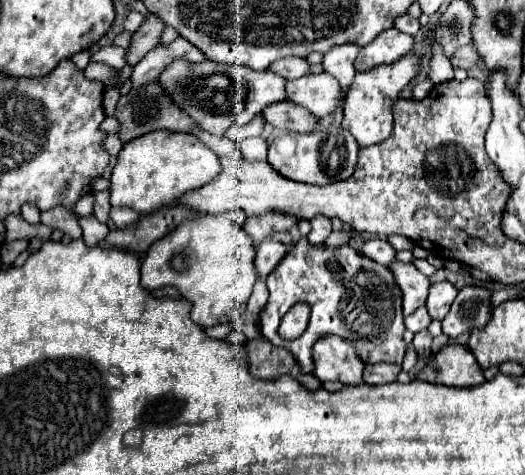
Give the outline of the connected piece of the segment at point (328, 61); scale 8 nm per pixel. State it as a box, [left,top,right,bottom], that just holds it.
[322,44,360,100]

